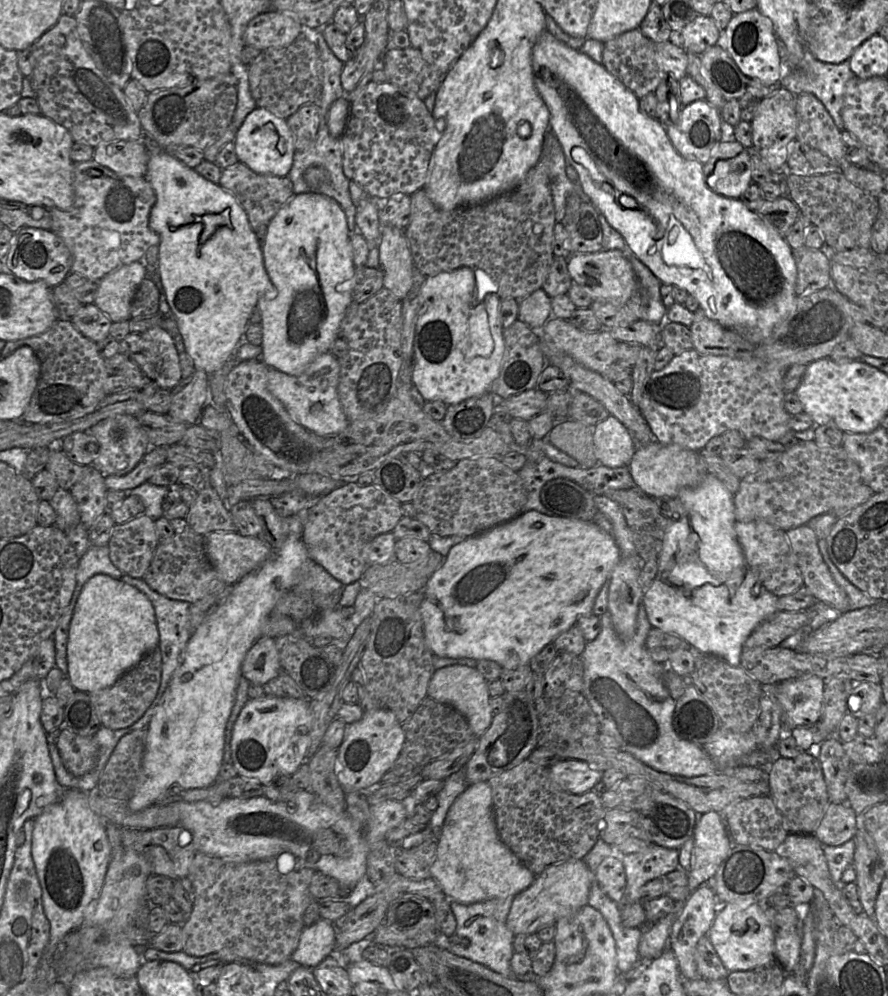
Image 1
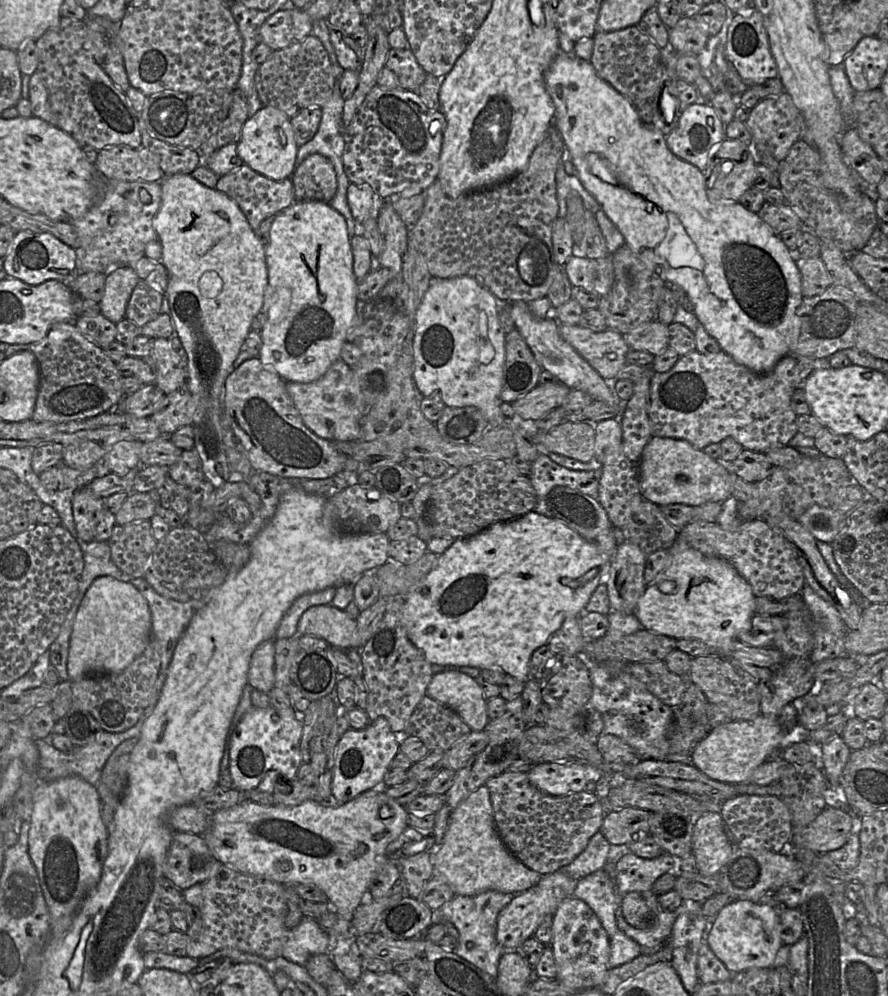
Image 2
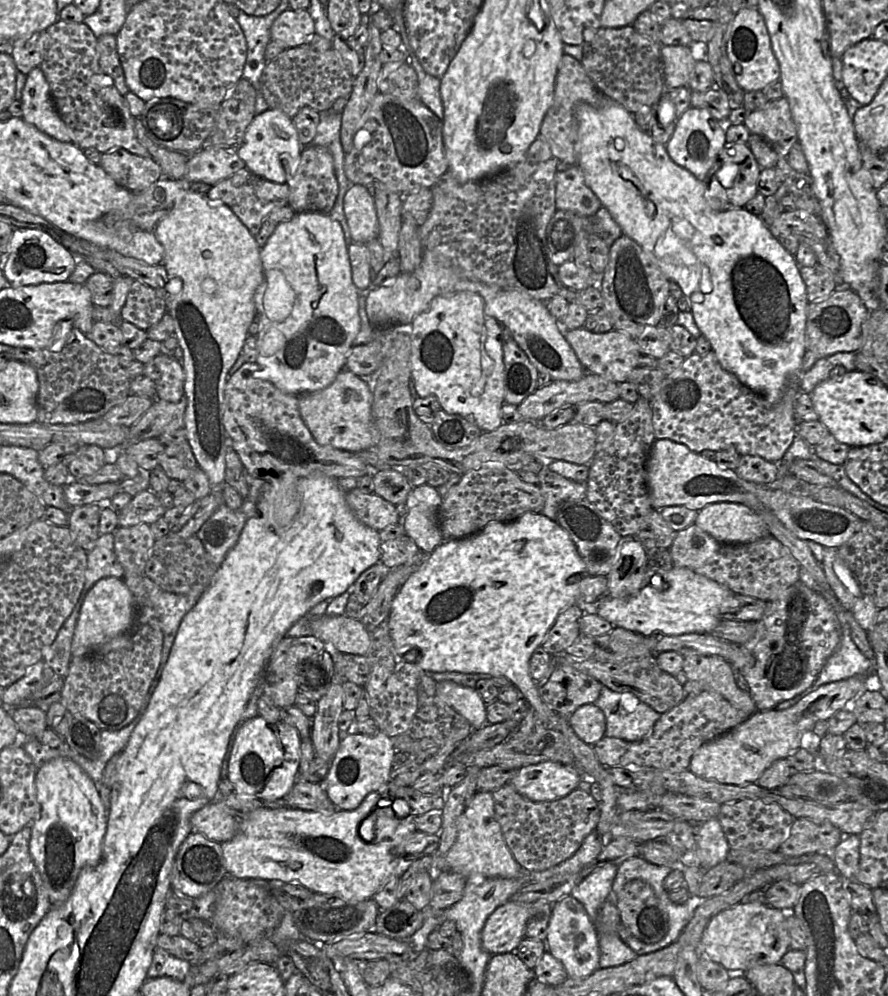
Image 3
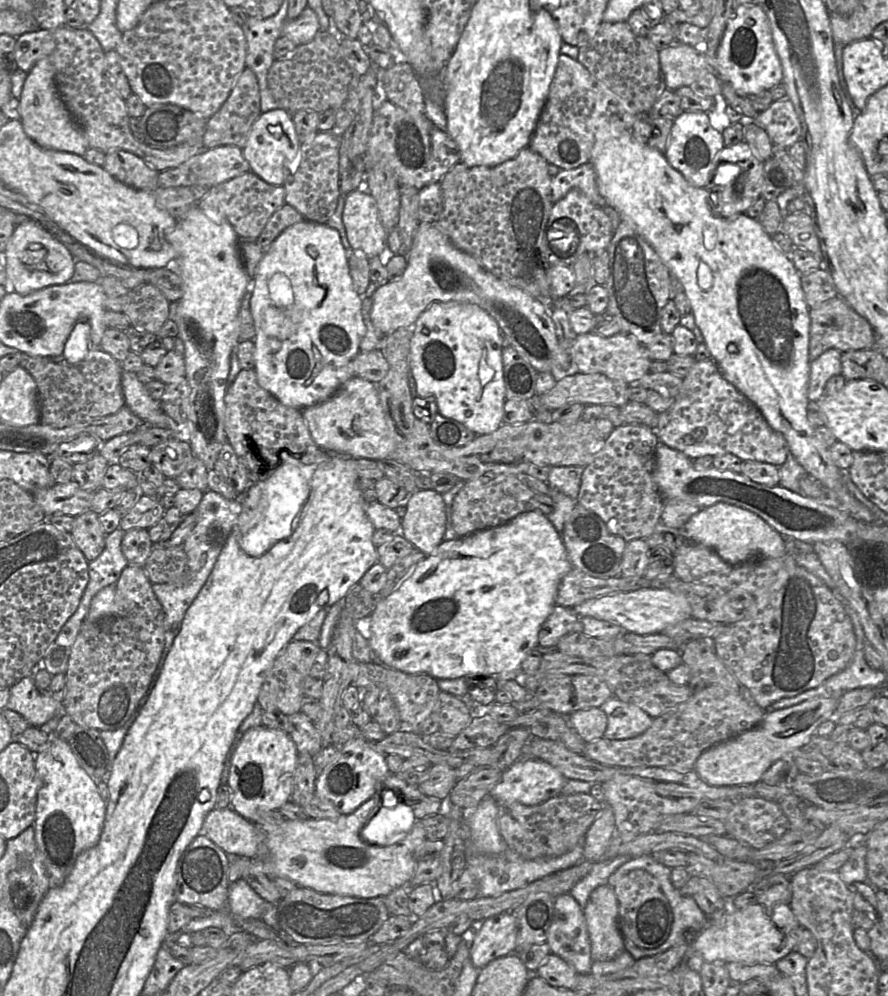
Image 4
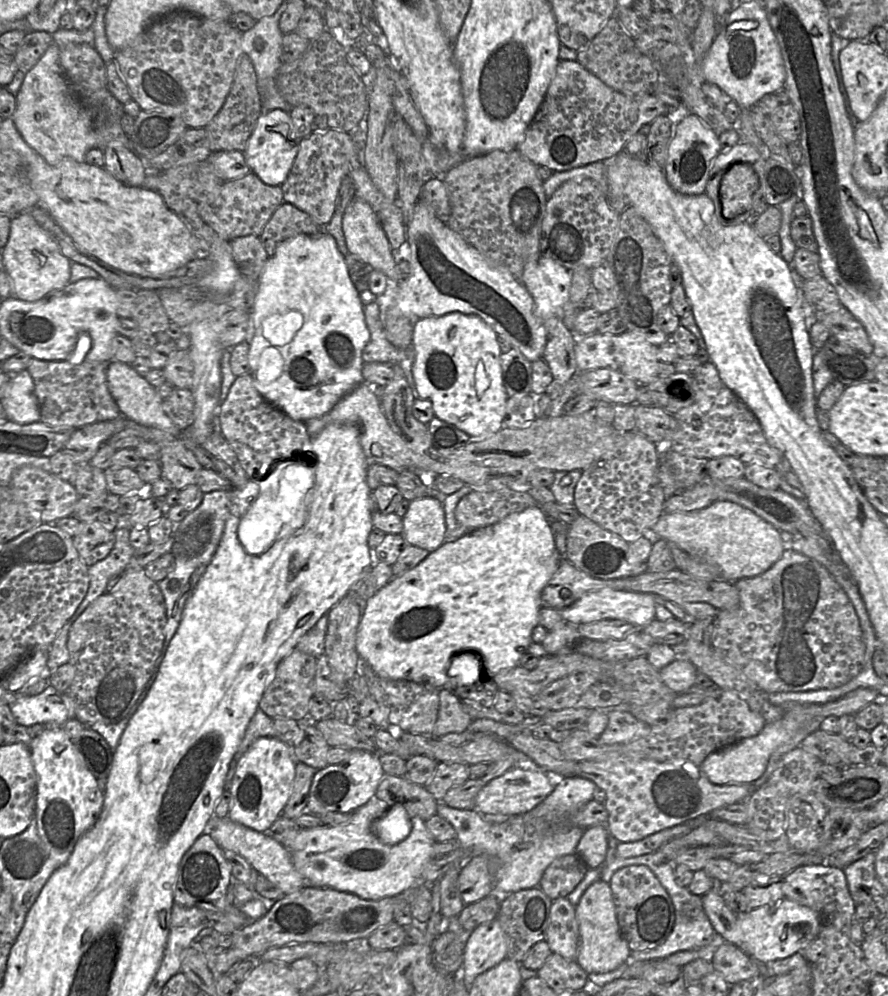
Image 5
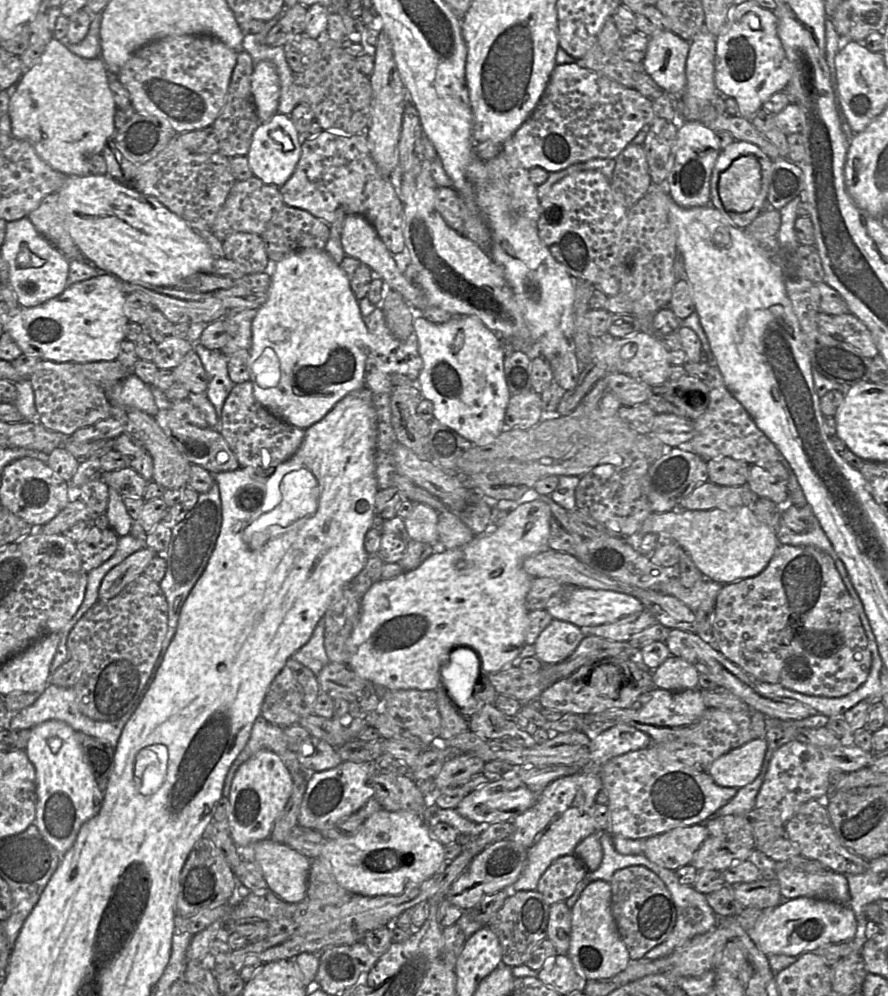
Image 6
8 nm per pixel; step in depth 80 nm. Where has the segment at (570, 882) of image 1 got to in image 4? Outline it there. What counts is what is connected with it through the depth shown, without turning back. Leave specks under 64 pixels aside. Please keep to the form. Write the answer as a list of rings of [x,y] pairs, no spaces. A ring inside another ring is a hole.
[[[511,911],[479,922],[470,945],[470,958],[474,966],[483,968],[499,957],[513,954],[517,933],[517,921]]]

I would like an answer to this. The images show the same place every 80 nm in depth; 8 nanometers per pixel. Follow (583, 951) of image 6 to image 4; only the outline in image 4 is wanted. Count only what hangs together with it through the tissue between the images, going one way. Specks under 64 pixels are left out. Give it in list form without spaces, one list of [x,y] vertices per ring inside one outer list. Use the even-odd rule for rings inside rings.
[[[608,884],[592,891],[583,914],[593,961],[609,961],[625,951],[624,937],[619,929],[617,899]]]

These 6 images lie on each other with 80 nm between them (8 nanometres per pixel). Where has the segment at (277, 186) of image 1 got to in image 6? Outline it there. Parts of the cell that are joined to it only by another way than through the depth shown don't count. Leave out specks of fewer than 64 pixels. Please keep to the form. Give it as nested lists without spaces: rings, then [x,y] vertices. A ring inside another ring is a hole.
[[[254,175],[245,181],[236,181],[215,218],[212,232],[222,241],[237,232],[261,235],[284,204],[278,187],[265,184]]]

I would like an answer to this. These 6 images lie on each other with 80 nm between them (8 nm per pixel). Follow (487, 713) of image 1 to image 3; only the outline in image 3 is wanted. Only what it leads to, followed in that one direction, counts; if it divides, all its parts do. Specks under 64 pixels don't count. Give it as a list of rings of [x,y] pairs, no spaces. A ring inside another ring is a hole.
[[[442,681],[436,684],[436,696],[465,717],[474,730],[487,723],[487,704],[474,688]]]

